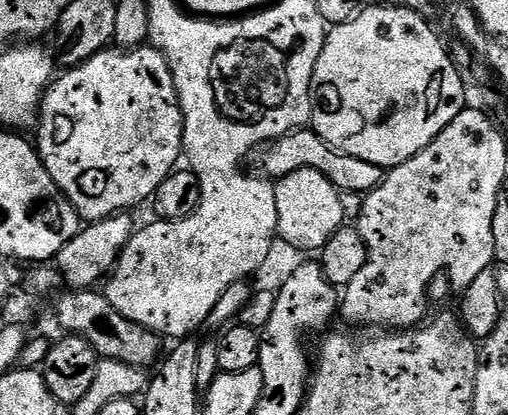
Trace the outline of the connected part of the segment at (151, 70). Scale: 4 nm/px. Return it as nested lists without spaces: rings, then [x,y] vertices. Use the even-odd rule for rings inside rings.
[[[152,44],[138,46],[135,50],[106,48],[95,56],[91,56],[81,65],[66,69],[61,73],[54,77],[51,85],[45,91],[39,115],[40,122],[35,130],[35,133],[37,133],[37,138],[35,137],[37,155],[43,160],[47,172],[51,172],[51,180],[55,180],[55,184],[59,184],[59,188],[65,193],[67,200],[86,223],[98,222],[104,218],[109,218],[112,214],[132,211],[134,209],[132,206],[137,206],[140,202],[148,203],[159,188],[159,184],[163,184],[163,180],[167,180],[167,176],[178,169],[180,162],[177,161],[180,158],[182,161],[185,144],[183,112],[181,111],[179,96],[175,88],[173,72],[169,67],[169,59],[166,58],[165,53]]]

